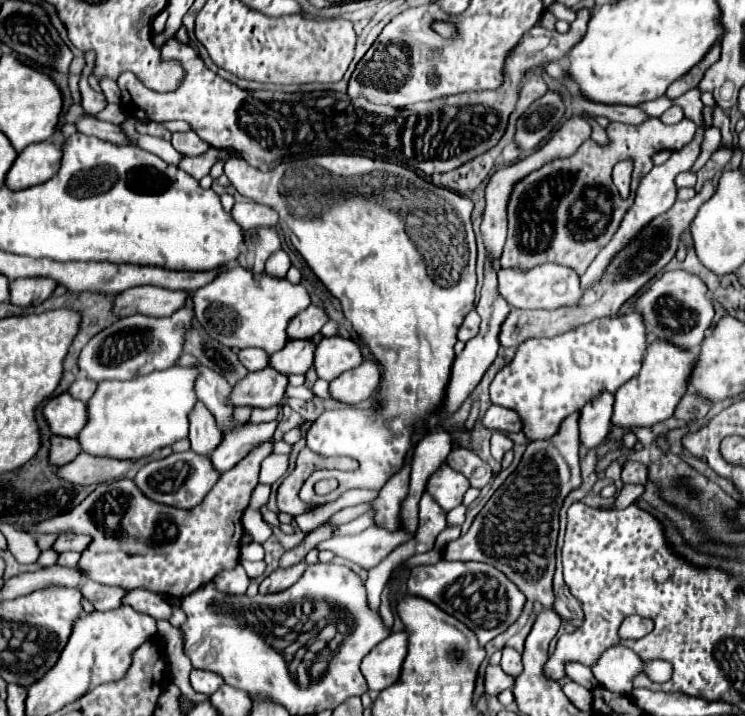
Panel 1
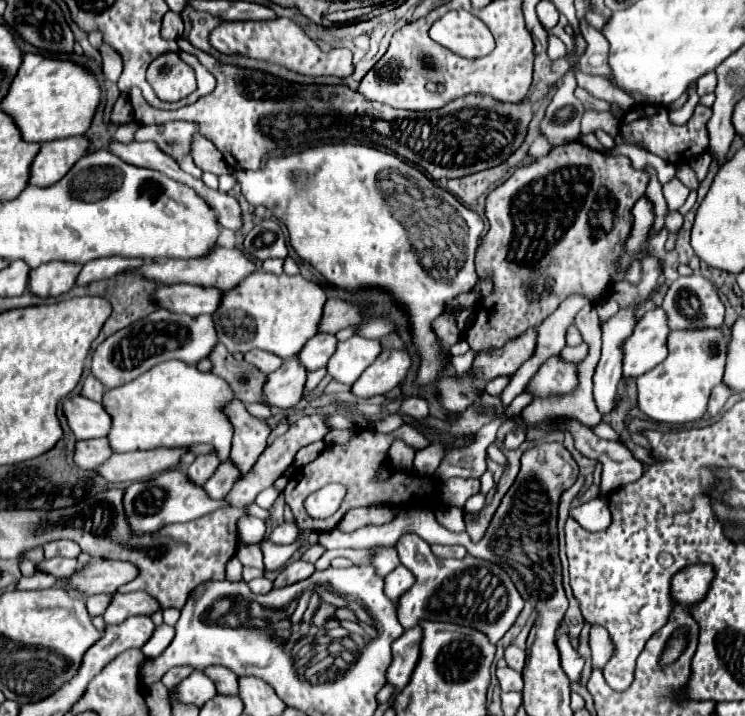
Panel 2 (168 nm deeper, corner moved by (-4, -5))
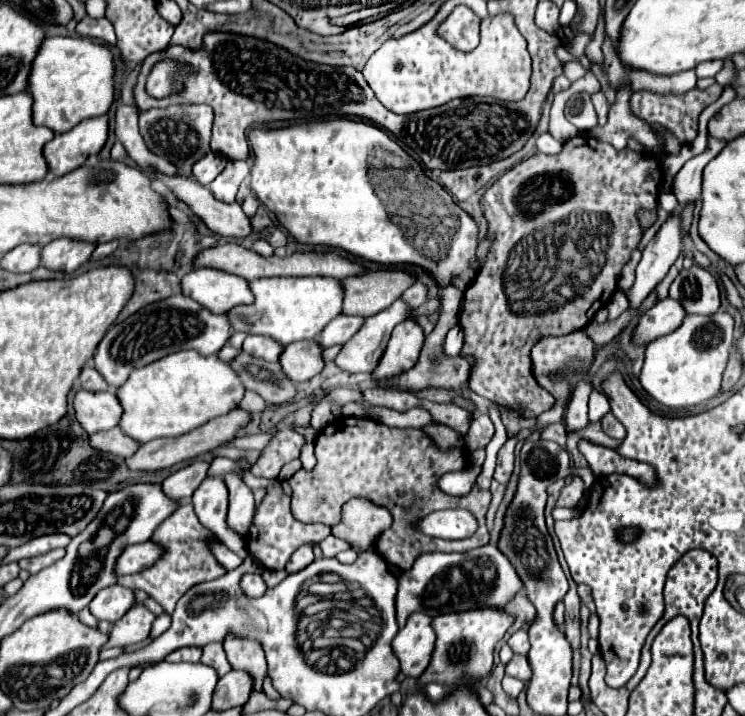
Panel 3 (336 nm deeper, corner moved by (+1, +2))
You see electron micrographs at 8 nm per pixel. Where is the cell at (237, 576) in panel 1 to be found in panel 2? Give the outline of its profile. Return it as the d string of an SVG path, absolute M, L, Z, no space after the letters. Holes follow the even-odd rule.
M236 556L226 564L226 580L232 580L232 582L242 580L242 564Z

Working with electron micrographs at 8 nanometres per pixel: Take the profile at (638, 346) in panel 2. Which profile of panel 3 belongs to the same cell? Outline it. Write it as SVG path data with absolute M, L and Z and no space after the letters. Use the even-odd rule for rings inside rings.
M661 299L657 301L647 313L641 315L637 327L633 329L633 345L649 345L653 339L675 331L685 317L681 303L675 299Z

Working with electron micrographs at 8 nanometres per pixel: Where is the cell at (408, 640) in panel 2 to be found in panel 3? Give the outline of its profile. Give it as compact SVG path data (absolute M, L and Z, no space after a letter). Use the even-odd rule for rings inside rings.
M413 613L393 639L393 653L401 663L401 673L407 677L419 677L429 665L433 643L435 631L431 629L431 617L425 613Z

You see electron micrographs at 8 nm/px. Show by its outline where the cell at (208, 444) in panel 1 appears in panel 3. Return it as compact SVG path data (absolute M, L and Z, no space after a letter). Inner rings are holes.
M193 461L191 465L169 475L161 483L163 491L175 501L187 501L187 499L191 499L193 491L199 487L199 483L207 477L207 469L209 469L207 461Z

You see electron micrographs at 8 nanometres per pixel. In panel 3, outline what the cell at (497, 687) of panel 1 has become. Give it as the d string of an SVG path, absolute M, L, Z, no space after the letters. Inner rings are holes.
M513 655L513 659L505 665L505 675L511 675L511 677L521 679L521 681L529 681L531 679L531 669L529 669L527 657Z

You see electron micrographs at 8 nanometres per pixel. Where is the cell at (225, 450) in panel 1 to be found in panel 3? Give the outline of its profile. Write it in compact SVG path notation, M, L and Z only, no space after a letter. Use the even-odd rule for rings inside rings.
M207 477L197 491L193 493L193 505L199 521L215 533L225 547L229 547L239 557L247 557L247 545L237 531L229 531L229 525L225 523L227 515L227 487L223 483L223 477Z

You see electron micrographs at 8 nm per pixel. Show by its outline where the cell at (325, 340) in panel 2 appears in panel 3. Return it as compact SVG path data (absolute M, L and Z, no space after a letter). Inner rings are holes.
M339 315L337 319L333 319L325 331L321 331L321 335L317 337L317 343L321 343L323 349L333 347L333 345L343 345L345 341L349 341L353 337L353 333L363 325L363 317L347 317L347 315Z

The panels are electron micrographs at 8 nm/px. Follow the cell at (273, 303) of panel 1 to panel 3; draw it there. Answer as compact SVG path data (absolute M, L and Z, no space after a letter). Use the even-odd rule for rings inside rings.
M263 277L249 281L255 301L237 305L225 317L235 333L269 335L283 347L301 339L317 339L321 329L341 313L343 289L333 277Z

